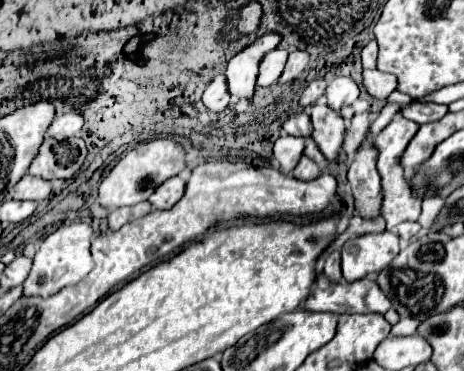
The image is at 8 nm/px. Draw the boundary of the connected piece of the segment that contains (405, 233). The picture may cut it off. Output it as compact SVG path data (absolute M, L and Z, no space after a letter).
M408 221L408 223L404 223L404 225L398 225L398 235L404 239L404 241L408 241L412 235L416 235L418 231L420 231L420 223L418 221Z

